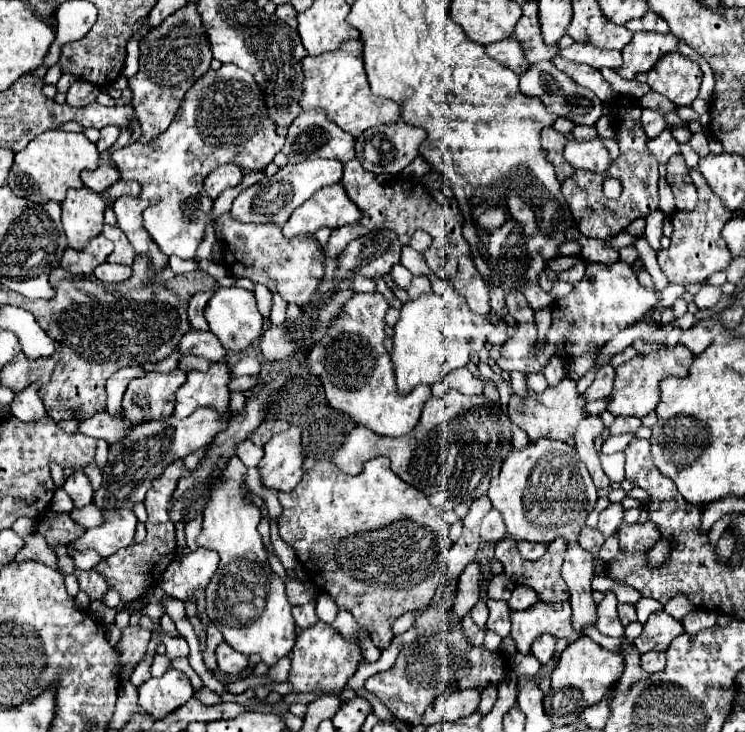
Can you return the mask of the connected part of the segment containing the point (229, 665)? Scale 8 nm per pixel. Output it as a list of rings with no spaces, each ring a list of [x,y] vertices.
[[[225,641],[219,643],[217,647],[217,663],[221,667],[221,671],[229,673],[229,675],[237,675],[247,667],[247,657],[243,657],[239,651],[235,651],[231,645],[227,645]]]

